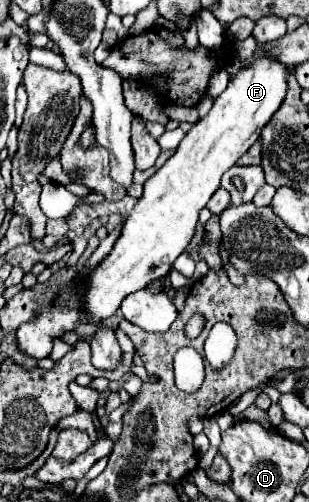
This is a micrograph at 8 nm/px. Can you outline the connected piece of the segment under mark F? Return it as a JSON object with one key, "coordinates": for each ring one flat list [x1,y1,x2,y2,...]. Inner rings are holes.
{"coordinates":[[262,54,250,66,244,66,230,78,228,88,214,98,208,116,192,126,192,130,182,138,174,156,168,158,166,164,144,184,142,198,124,220,120,240,116,240,116,246,100,268,88,274,88,292,84,298,86,314,76,310,58,312,48,306,38,312,34,322,26,322,18,328,18,346,28,356,46,358,52,350,52,340,60,338,66,330,74,330,76,322,98,322,114,316,128,294,146,288,148,282,170,272,174,260,186,250,194,236,198,212,220,188,222,174,234,166,244,152,248,152,248,148,260,138,262,128,282,106,290,74,292,66,282,64,272,54]]}

